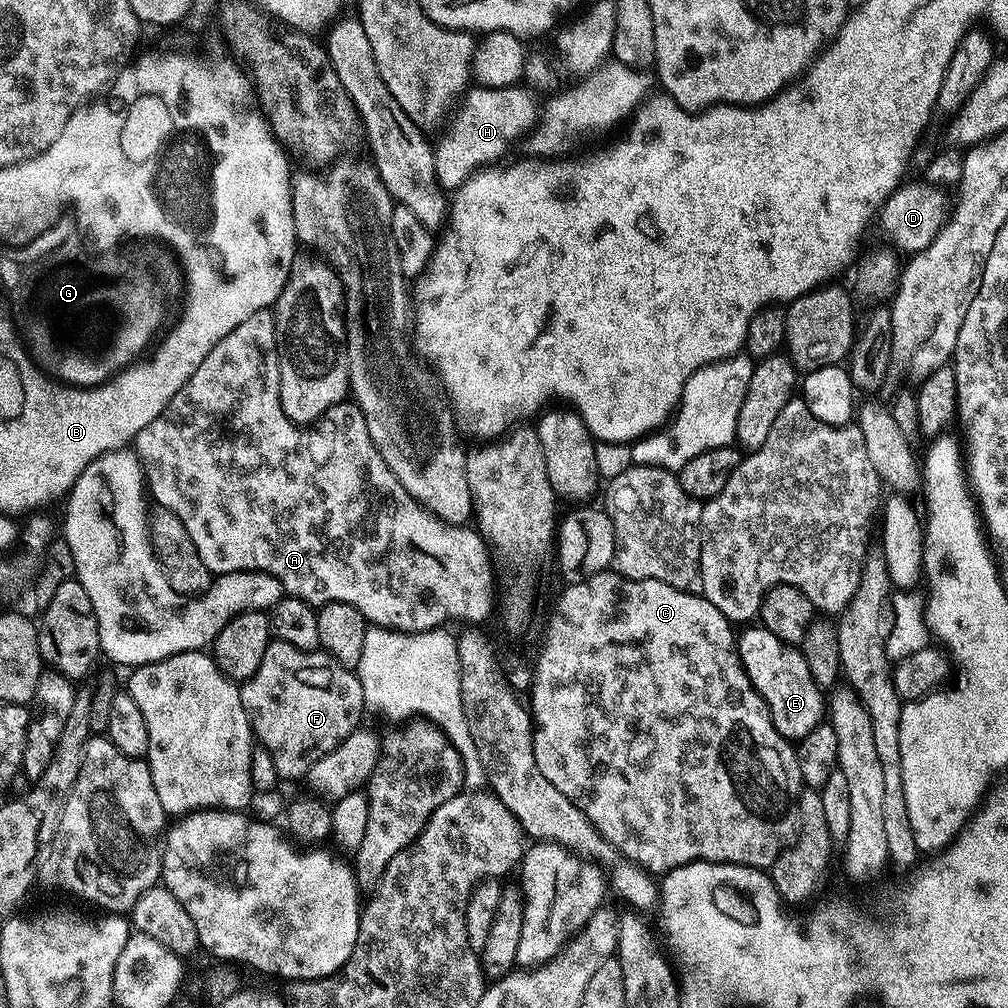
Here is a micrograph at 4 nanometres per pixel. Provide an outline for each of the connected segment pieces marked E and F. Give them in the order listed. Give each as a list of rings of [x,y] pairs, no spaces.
[[[763,626],[745,628],[748,629],[744,633],[742,631],[739,633],[736,649],[754,690],[766,702],[768,713],[778,730],[778,734],[782,734],[787,740],[793,742],[806,738],[806,734],[810,734],[810,730],[818,727],[826,716],[825,693],[816,685],[814,678],[810,678],[810,666],[806,666],[806,658],[800,653],[799,647],[783,644],[777,636],[770,634],[770,630],[766,630]]]
[[[269,639],[266,654],[262,654],[262,662],[258,662],[258,670],[248,680],[239,685],[242,706],[248,715],[252,727],[252,735],[258,744],[273,756],[274,769],[281,781],[301,780],[334,746],[338,746],[351,732],[361,727],[363,716],[366,716],[362,682],[355,671],[344,668],[323,650],[303,652],[290,642]]]

